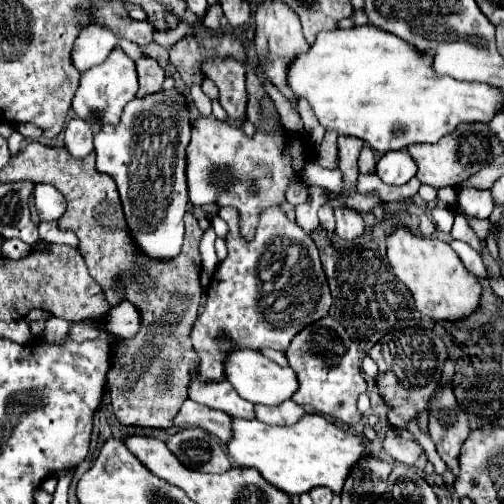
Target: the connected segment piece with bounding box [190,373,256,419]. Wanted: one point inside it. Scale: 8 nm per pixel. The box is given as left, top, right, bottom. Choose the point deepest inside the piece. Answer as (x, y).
(221, 396)

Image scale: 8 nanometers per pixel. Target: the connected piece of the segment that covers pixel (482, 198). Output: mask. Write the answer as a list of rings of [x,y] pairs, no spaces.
[[[462,189],[458,193],[460,209],[476,219],[488,219],[494,211],[494,199],[490,191],[480,189]]]

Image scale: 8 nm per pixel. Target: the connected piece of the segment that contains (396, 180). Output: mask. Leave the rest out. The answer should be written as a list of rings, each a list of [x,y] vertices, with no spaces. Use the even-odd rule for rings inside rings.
[[[408,151],[386,153],[376,165],[376,173],[386,185],[404,185],[416,175],[416,171],[418,167]]]

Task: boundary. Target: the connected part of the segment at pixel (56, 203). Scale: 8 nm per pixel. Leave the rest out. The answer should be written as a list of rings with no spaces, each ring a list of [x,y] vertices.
[[[36,183],[34,203],[36,203],[40,219],[44,219],[44,221],[60,219],[66,211],[66,201],[64,201],[62,193],[48,183]]]

